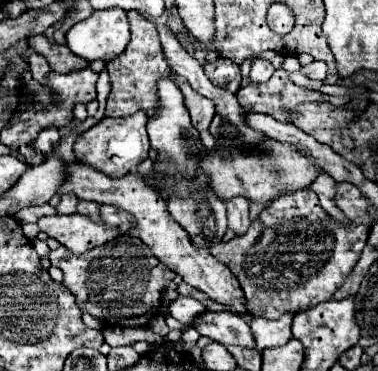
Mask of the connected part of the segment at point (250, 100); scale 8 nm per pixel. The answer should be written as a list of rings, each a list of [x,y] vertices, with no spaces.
[[[276,69],[274,75],[266,83],[248,83],[248,85],[240,87],[236,97],[244,109],[254,111],[254,113],[272,115],[274,119],[280,119],[282,123],[292,123],[292,111],[302,103],[328,103],[328,95],[324,95],[320,91],[310,91],[310,89],[298,87],[296,83],[292,83],[288,79],[288,73],[284,69]]]

